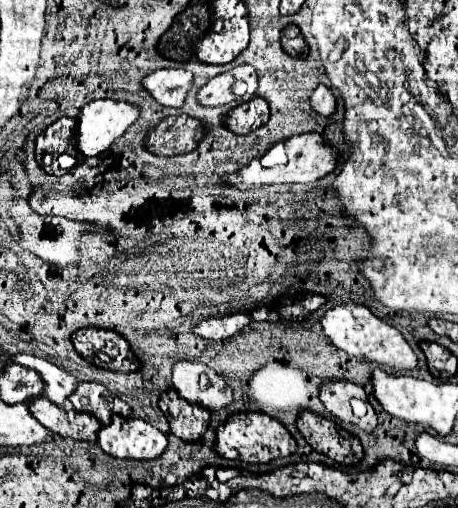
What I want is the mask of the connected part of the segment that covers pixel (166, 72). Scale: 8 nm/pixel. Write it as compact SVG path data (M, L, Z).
M162 68L144 78L142 84L162 106L182 108L194 86L194 74L182 68Z

